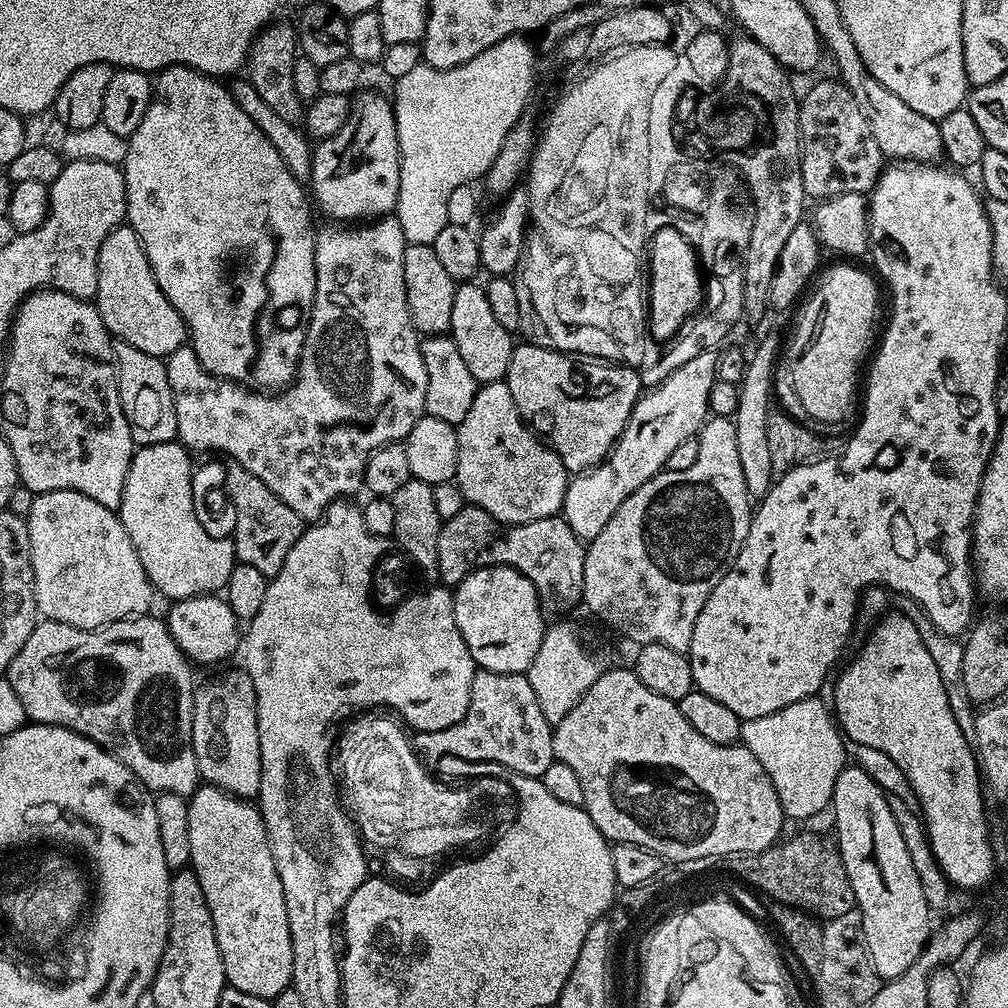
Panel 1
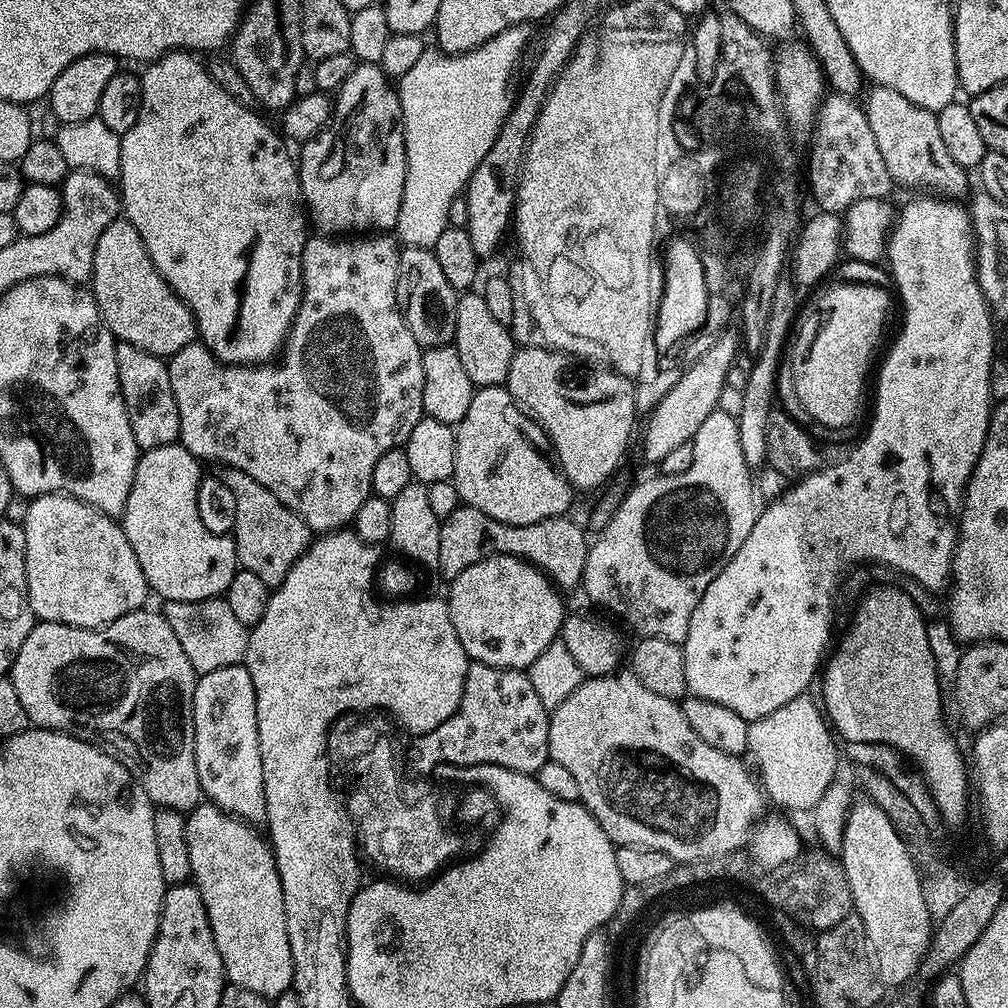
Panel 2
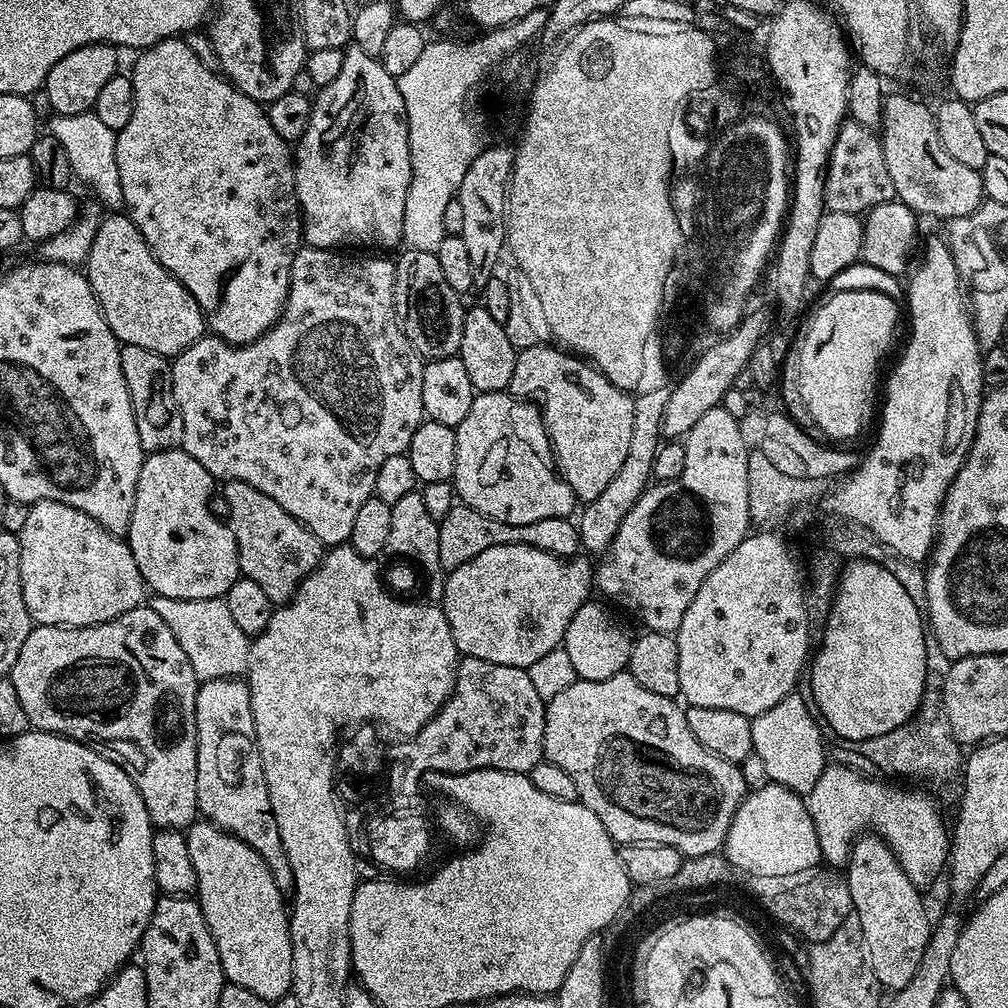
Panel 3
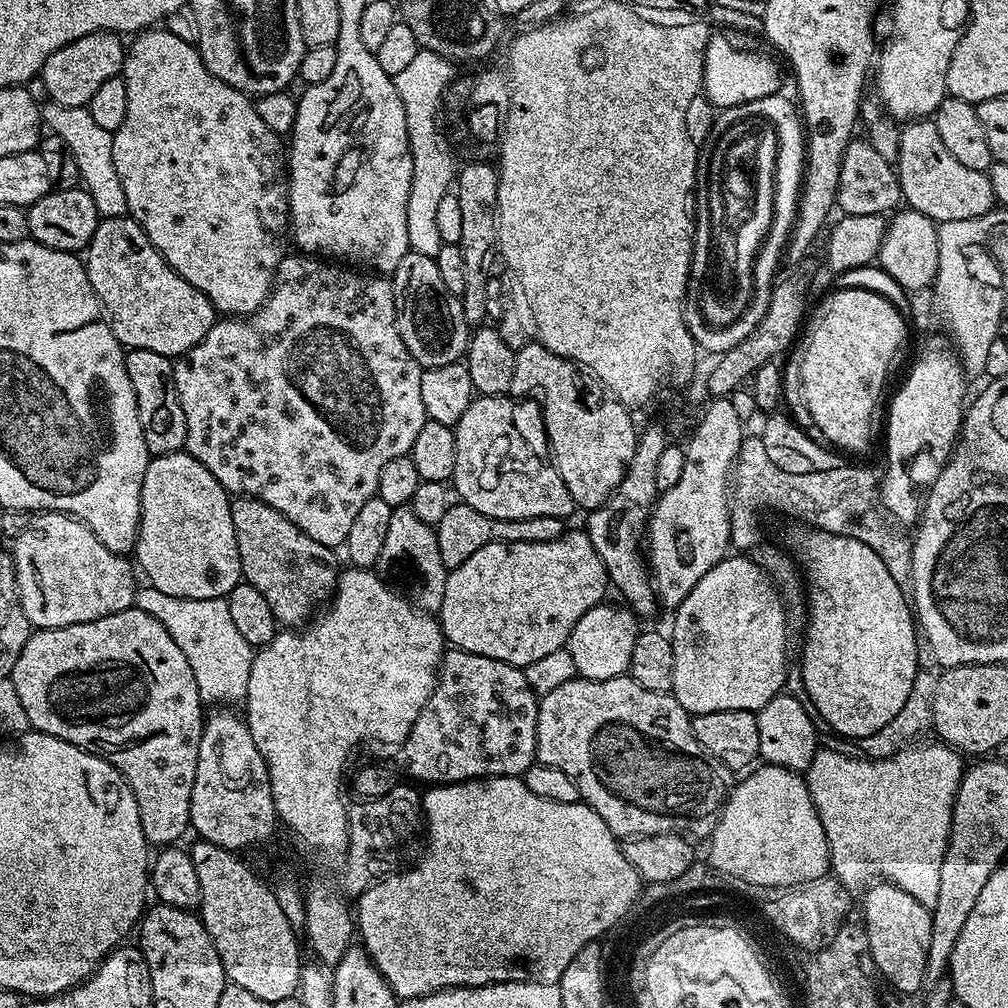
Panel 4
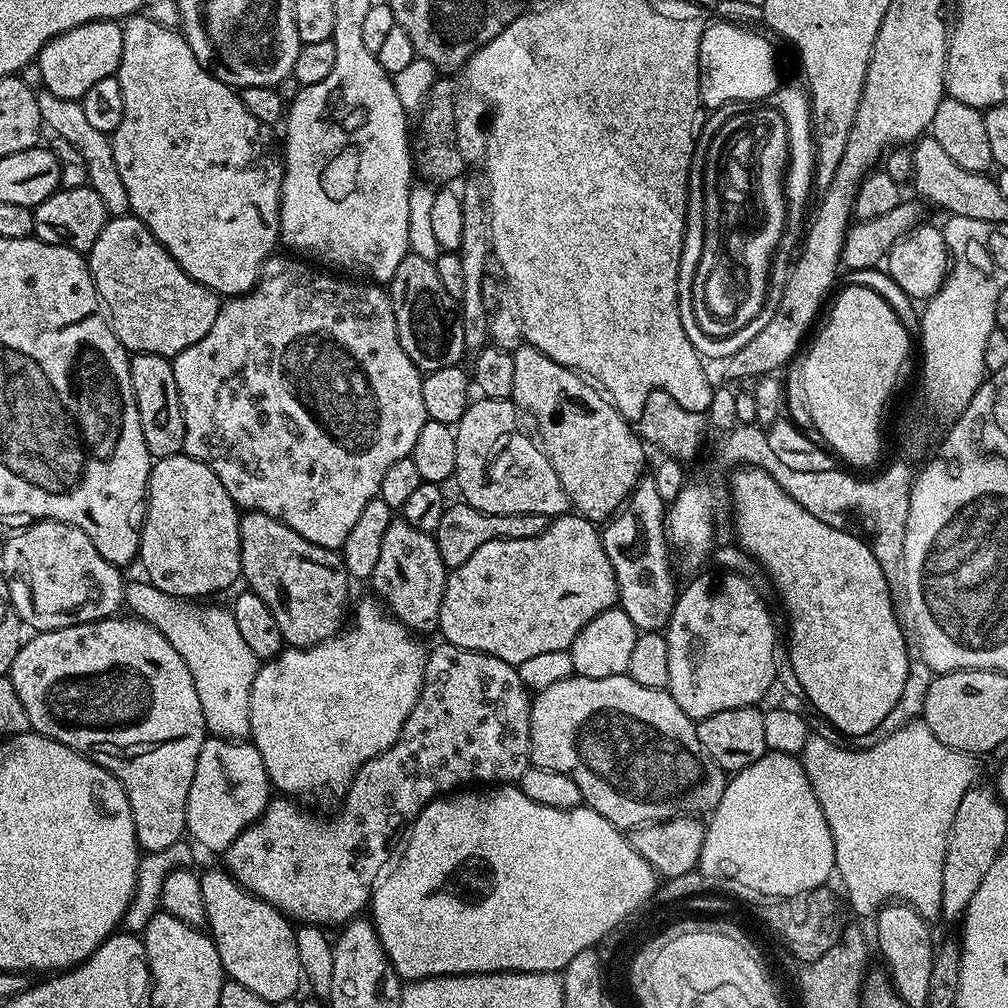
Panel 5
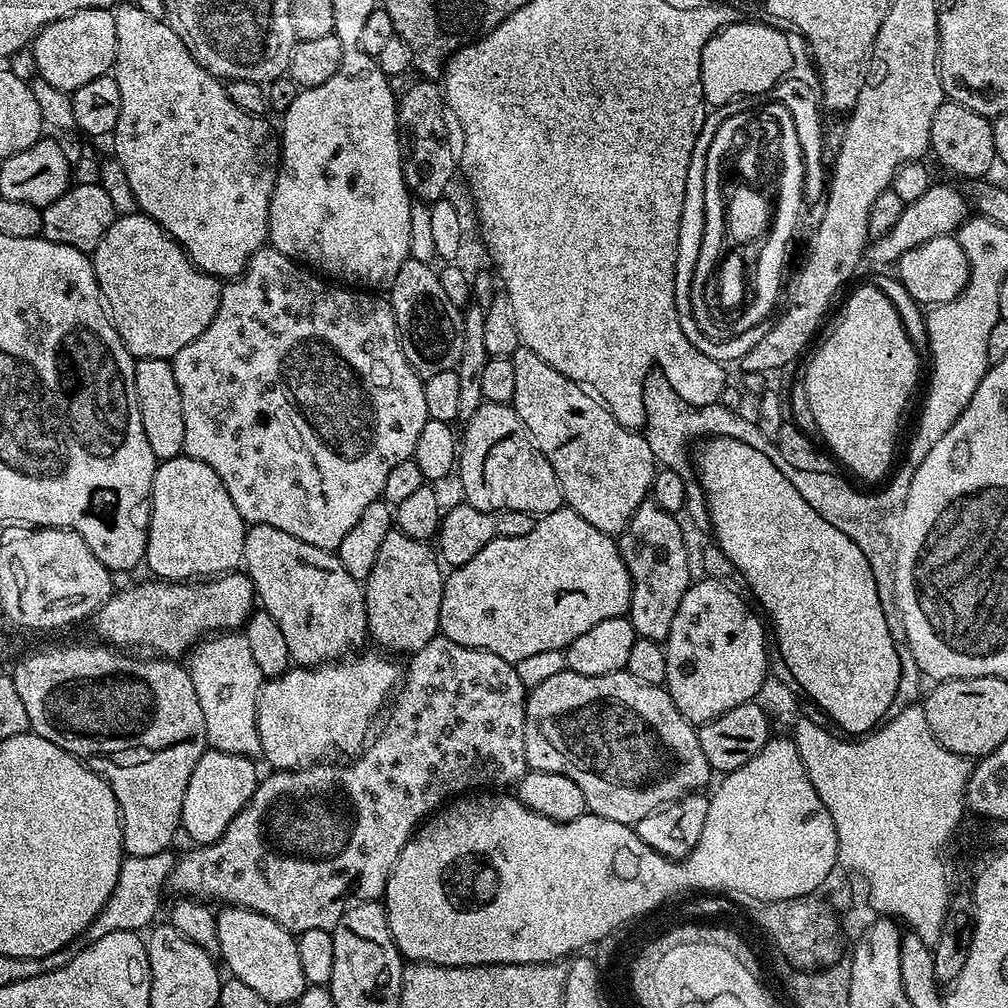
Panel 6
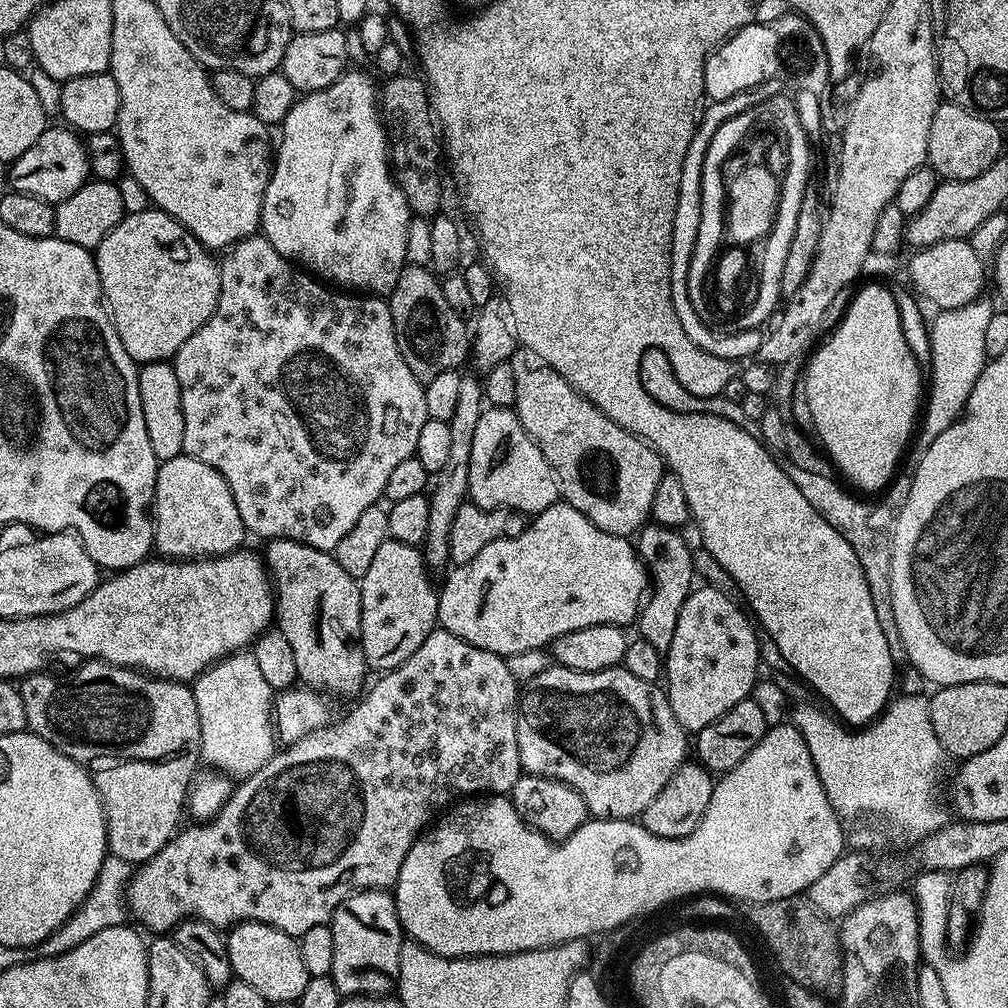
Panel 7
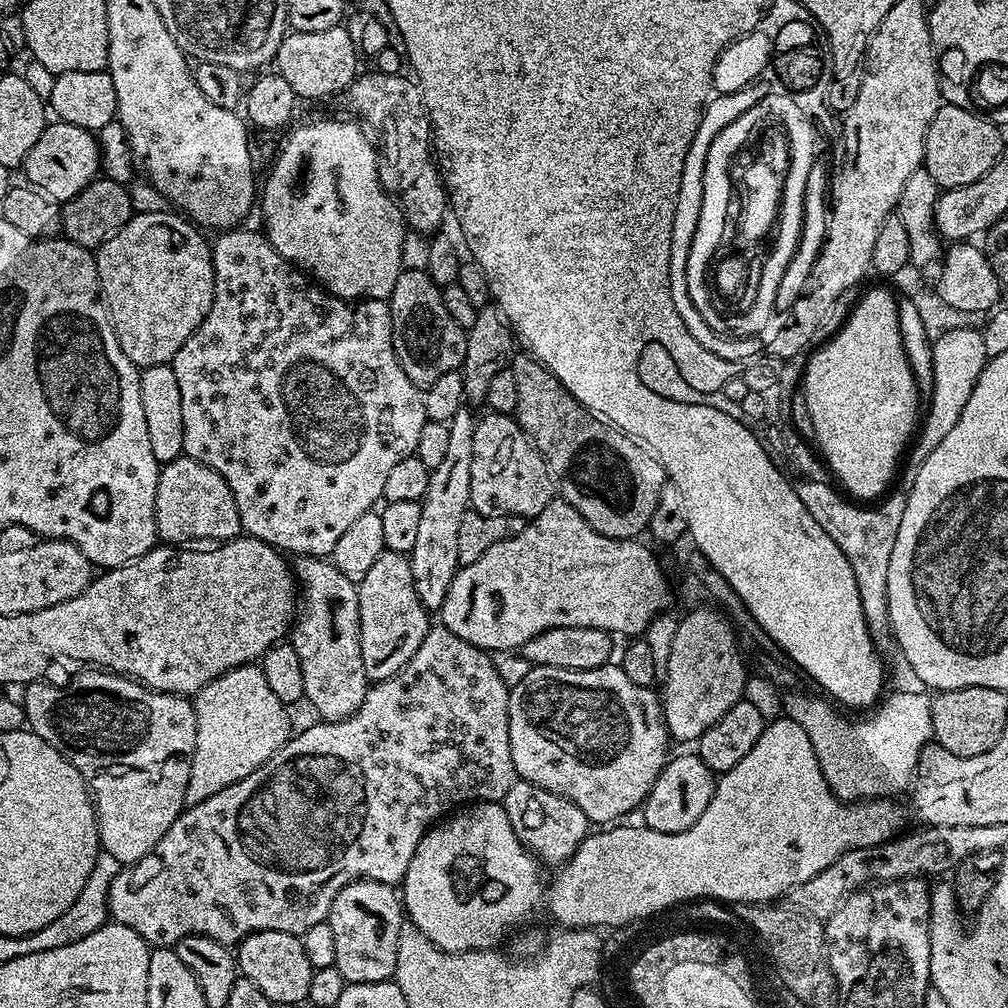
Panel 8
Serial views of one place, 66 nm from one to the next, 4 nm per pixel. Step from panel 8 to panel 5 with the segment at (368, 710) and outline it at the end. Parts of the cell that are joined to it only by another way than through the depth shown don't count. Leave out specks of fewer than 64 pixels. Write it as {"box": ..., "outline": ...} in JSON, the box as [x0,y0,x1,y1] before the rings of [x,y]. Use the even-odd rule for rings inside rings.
{"box":[223,642,532,926],"outline":[[[440,642],[436,649],[431,649],[428,652],[428,661],[424,667],[424,689],[420,691],[420,697],[414,706],[414,710],[410,710],[410,716],[406,718],[406,722],[402,726],[402,734],[393,744],[387,745],[383,752],[379,752],[373,760],[363,764],[359,772],[351,777],[350,783],[347,785],[347,788],[349,787],[348,793],[344,796],[344,805],[341,806],[340,813],[333,820],[324,821],[319,820],[316,816],[311,816],[308,812],[303,812],[296,805],[299,803],[295,799],[269,799],[261,816],[248,828],[242,829],[233,844],[223,853],[223,867],[228,875],[236,879],[245,890],[257,896],[260,900],[264,900],[270,906],[274,906],[279,912],[283,912],[285,916],[299,922],[301,925],[327,926],[326,924],[336,924],[335,926],[340,926],[353,918],[359,917],[363,913],[360,911],[363,908],[365,911],[369,907],[372,899],[372,890],[376,887],[382,873],[385,871],[384,863],[388,860],[388,843],[392,840],[392,831],[403,820],[405,822],[415,820],[417,814],[431,800],[437,799],[441,794],[452,794],[465,786],[475,785],[472,784],[475,780],[480,783],[477,784],[480,786],[499,786],[519,782],[522,774],[526,774],[526,770],[530,767],[530,757],[532,755],[532,747],[530,746],[531,709],[530,693],[524,687],[520,675],[516,673],[516,665],[502,662],[502,658],[494,658],[485,652],[475,652],[474,650],[459,648],[447,642]]]}

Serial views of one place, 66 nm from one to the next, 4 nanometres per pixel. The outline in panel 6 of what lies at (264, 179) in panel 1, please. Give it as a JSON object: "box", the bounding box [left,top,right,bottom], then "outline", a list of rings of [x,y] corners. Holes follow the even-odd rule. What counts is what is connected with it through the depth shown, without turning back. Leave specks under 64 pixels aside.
{"box":[110,2,268,278],"outline":[[[124,2],[117,3],[114,11],[114,27],[118,33],[114,75],[122,94],[122,114],[118,114],[118,126],[110,136],[116,151],[114,159],[122,166],[126,182],[134,190],[136,207],[143,215],[161,224],[183,246],[197,268],[217,278],[235,278],[248,267],[252,255],[265,247],[268,234],[262,234],[262,228],[258,228],[258,218],[238,218],[234,214],[234,192],[238,192],[234,180],[222,170],[202,168],[198,164],[198,136],[192,124],[192,116],[200,116],[202,112],[198,100],[220,102],[222,90],[226,102],[230,102],[227,87],[193,58],[182,38],[163,19],[155,20],[146,9]]]}

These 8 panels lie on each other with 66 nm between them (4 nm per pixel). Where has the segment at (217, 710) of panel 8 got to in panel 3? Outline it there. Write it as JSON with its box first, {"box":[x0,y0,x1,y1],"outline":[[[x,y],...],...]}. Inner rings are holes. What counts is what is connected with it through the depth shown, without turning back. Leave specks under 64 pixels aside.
{"box":[150,595,250,681],"outline":[[[153,595],[151,599],[150,607],[154,614],[158,614],[158,618],[170,626],[170,634],[178,638],[178,646],[182,646],[186,658],[190,658],[190,666],[194,666],[197,681],[240,678],[247,673],[250,637],[238,630],[238,622],[234,622],[230,606],[226,606],[223,598],[179,600]]]}

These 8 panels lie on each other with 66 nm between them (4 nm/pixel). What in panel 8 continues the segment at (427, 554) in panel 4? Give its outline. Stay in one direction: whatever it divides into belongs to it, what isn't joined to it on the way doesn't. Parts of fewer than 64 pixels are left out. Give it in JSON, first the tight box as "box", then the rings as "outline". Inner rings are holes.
{"box":[358,550,430,681],"outline":[[[386,550],[378,554],[374,566],[358,582],[358,614],[360,615],[360,645],[362,666],[369,681],[390,678],[422,646],[430,627],[429,609],[425,608],[416,589],[412,561],[405,553]]]}

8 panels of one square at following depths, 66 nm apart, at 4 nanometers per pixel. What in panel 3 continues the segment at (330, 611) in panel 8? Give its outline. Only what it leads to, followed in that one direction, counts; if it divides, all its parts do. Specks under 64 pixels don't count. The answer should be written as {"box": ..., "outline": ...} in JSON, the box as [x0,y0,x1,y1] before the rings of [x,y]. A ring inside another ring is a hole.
{"box":[223,480,325,606],"outline":[[[229,480],[223,488],[224,504],[228,507],[226,520],[236,539],[243,579],[258,582],[274,606],[287,604],[305,576],[311,574],[324,559],[325,545],[314,533],[306,530],[302,522],[286,514],[274,498],[266,498],[266,494],[254,490],[254,486]]]}

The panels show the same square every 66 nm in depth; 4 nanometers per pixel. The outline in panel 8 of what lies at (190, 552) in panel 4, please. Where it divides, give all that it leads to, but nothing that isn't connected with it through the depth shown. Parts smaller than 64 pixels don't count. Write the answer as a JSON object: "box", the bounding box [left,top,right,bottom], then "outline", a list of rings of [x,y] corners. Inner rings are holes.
{"box":[156,460,241,546],"outline":[[[172,460],[160,469],[156,491],[156,535],[161,541],[184,546],[187,540],[227,542],[241,535],[240,515],[223,478],[196,460]]]}

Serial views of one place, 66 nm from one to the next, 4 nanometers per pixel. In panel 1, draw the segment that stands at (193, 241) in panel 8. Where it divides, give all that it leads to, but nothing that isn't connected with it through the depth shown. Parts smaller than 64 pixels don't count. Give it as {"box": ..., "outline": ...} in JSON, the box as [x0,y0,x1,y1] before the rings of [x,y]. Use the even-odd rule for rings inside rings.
{"box":[94,227,185,358],"outline":[[[130,227],[115,228],[98,250],[98,290],[94,303],[106,330],[116,340],[124,340],[146,354],[161,358],[185,347],[184,320],[178,310],[174,310],[166,294],[162,294],[140,239]]]}

